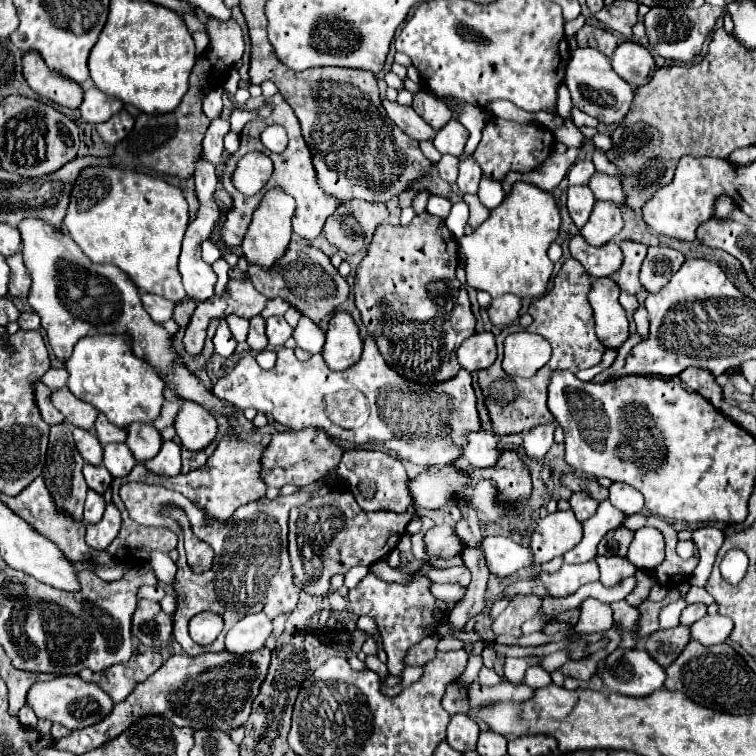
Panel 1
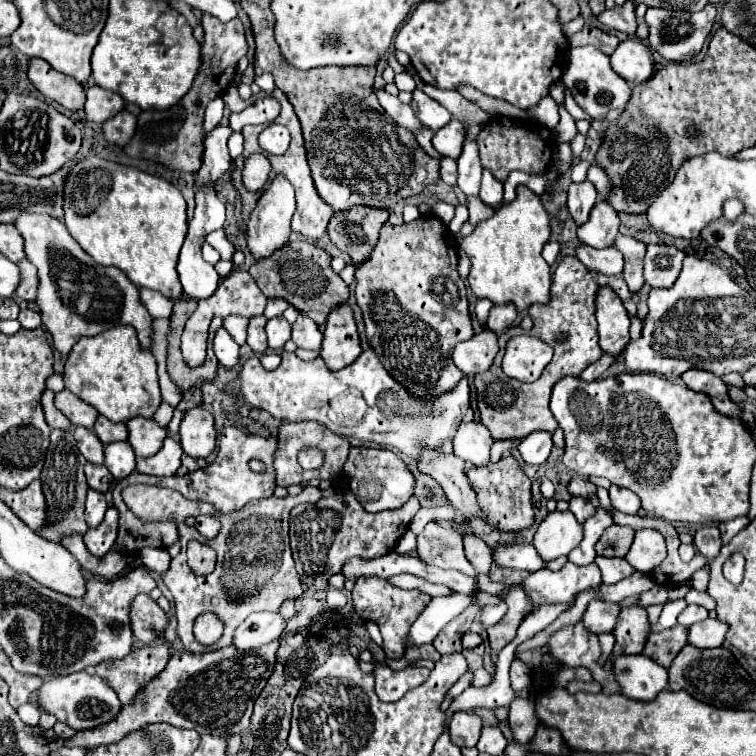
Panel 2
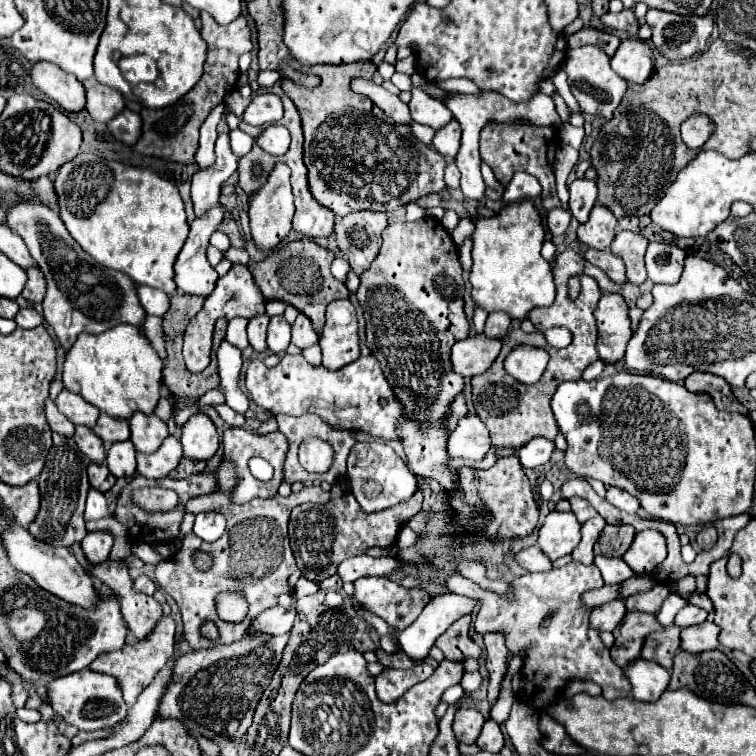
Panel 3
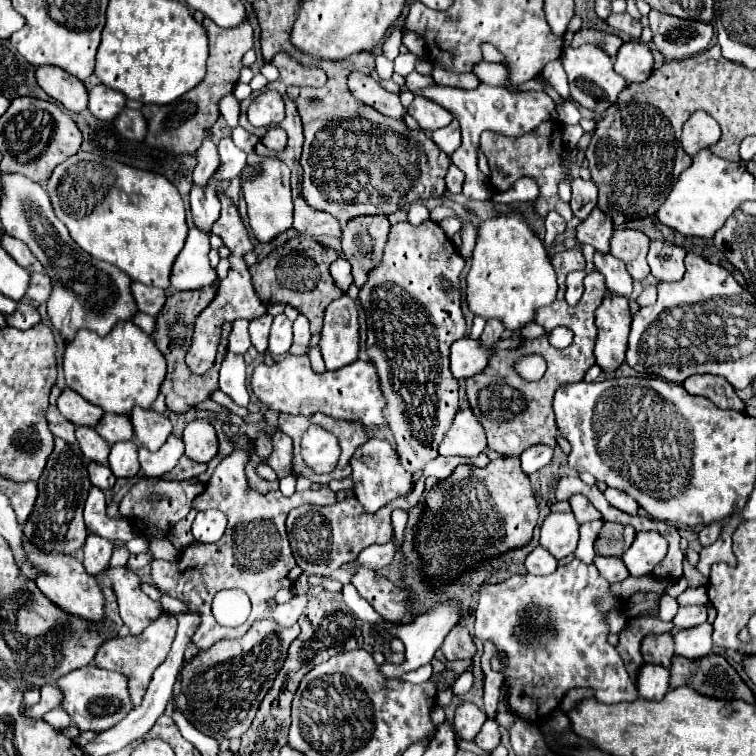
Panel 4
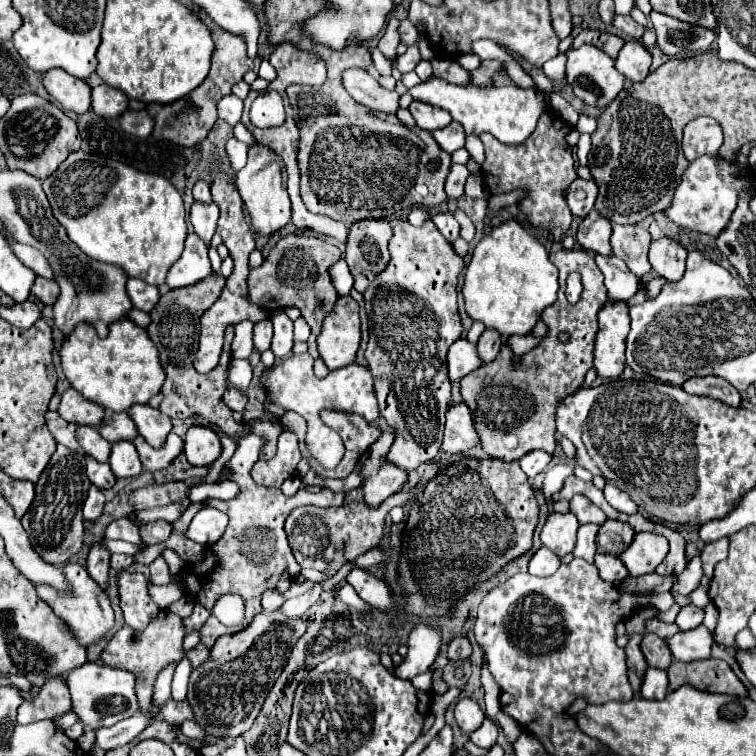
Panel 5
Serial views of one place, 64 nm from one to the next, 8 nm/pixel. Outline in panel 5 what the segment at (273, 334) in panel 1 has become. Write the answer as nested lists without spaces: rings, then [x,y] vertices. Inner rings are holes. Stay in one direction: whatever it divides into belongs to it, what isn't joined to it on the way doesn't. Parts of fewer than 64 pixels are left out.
[[[278,312],[272,316],[272,324],[274,324],[274,338],[270,350],[274,352],[276,358],[286,358],[294,344],[292,320],[286,316],[286,312]]]

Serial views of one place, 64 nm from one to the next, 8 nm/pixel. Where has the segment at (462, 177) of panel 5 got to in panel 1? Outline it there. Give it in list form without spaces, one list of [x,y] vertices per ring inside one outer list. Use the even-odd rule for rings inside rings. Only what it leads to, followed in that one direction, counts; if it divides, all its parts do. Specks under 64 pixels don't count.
[[[444,154],[444,156],[440,158],[440,162],[436,164],[440,178],[442,178],[442,180],[446,180],[448,184],[456,182],[456,178],[458,178],[458,164],[460,164],[460,162],[458,162],[458,158],[456,158],[456,156]]]

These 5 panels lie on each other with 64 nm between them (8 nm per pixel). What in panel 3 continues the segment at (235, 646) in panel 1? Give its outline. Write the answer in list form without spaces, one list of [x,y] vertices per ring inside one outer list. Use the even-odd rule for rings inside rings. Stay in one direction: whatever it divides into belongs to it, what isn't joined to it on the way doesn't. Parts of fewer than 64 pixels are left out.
[[[282,606],[268,608],[268,610],[258,614],[250,622],[250,626],[246,628],[244,636],[248,638],[248,636],[256,636],[256,634],[262,634],[262,636],[280,636],[280,634],[286,634],[292,628],[294,616],[296,616],[294,608],[292,610],[284,610]]]

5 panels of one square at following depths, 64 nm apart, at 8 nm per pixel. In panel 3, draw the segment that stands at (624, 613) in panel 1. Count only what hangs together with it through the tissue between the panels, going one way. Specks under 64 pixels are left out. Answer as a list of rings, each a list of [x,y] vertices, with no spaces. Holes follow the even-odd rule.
[[[638,610],[626,612],[624,624],[620,624],[620,628],[614,630],[616,642],[610,648],[612,662],[616,662],[618,666],[626,666],[634,658],[638,658],[646,636],[656,630],[662,630],[662,626],[658,624],[654,614],[646,614]]]

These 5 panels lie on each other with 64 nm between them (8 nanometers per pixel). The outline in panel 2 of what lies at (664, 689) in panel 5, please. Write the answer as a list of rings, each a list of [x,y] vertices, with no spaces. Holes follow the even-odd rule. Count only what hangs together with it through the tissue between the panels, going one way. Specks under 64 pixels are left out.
[[[644,654],[616,656],[612,662],[612,674],[622,694],[634,700],[654,700],[668,684],[666,668]]]

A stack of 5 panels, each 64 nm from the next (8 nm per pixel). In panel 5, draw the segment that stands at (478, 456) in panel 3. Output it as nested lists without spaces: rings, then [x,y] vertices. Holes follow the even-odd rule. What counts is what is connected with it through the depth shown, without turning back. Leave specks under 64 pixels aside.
[[[466,404],[452,406],[452,410],[448,410],[446,432],[444,432],[440,452],[444,452],[444,454],[458,454],[458,452],[468,454],[476,446],[480,446],[480,436],[474,428],[474,420],[472,420],[468,406]]]

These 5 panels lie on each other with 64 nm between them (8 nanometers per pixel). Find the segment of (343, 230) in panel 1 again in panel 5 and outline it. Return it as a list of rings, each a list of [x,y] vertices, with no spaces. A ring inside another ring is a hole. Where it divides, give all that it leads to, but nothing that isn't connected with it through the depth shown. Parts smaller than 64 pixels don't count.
[[[382,218],[358,220],[348,230],[346,262],[354,276],[354,288],[364,292],[372,276],[388,264],[388,240],[392,238],[392,226]]]

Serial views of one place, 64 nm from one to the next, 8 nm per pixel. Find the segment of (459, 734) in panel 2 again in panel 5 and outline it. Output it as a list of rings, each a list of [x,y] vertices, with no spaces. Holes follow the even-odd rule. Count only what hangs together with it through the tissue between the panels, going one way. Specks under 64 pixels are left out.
[[[462,698],[456,708],[454,708],[454,716],[456,716],[456,722],[460,726],[460,730],[464,734],[472,734],[474,730],[478,730],[484,722],[484,712],[480,710],[480,706],[472,700],[472,698]]]

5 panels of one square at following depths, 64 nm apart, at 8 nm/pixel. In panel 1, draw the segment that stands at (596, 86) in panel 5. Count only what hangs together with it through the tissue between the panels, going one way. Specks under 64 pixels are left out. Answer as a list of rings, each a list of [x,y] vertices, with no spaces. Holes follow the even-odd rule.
[[[576,48],[572,52],[570,62],[566,66],[566,86],[572,94],[574,106],[586,114],[598,118],[604,124],[622,122],[630,108],[630,102],[634,98],[632,86],[614,74],[610,60],[596,48]]]

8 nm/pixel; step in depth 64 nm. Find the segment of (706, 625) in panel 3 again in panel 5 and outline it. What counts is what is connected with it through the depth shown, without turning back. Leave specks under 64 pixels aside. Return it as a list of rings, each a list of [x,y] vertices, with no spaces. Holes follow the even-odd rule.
[[[700,624],[692,630],[678,632],[672,638],[668,638],[668,646],[676,660],[682,660],[682,662],[704,660],[704,658],[710,658],[712,632],[704,624]]]

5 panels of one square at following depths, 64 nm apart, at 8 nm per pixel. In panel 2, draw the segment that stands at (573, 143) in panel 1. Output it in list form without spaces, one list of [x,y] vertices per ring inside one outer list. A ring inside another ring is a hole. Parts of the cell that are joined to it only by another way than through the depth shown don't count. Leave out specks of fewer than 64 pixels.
[[[560,106],[560,122],[558,126],[554,128],[557,141],[561,143],[571,143],[576,134],[578,134],[578,128],[576,128],[576,122],[574,118],[568,114],[568,110],[564,106]]]

